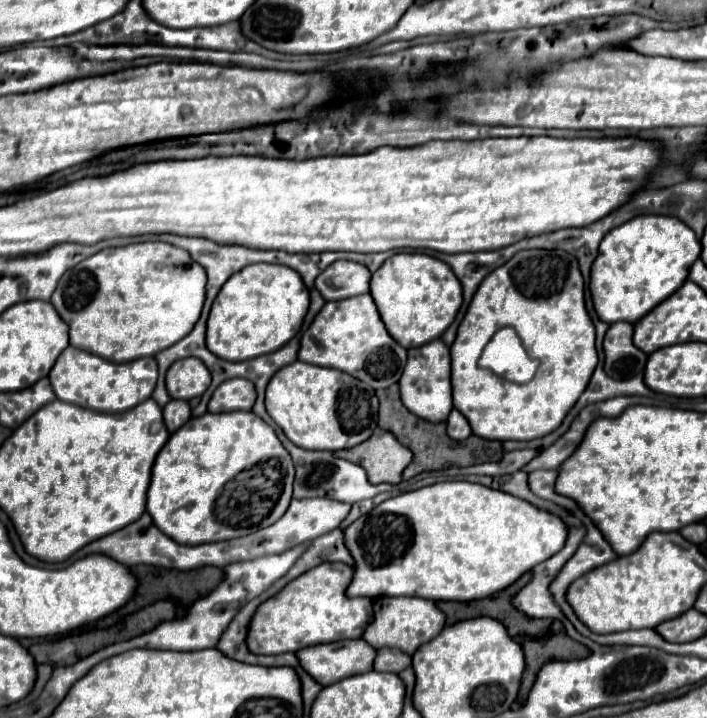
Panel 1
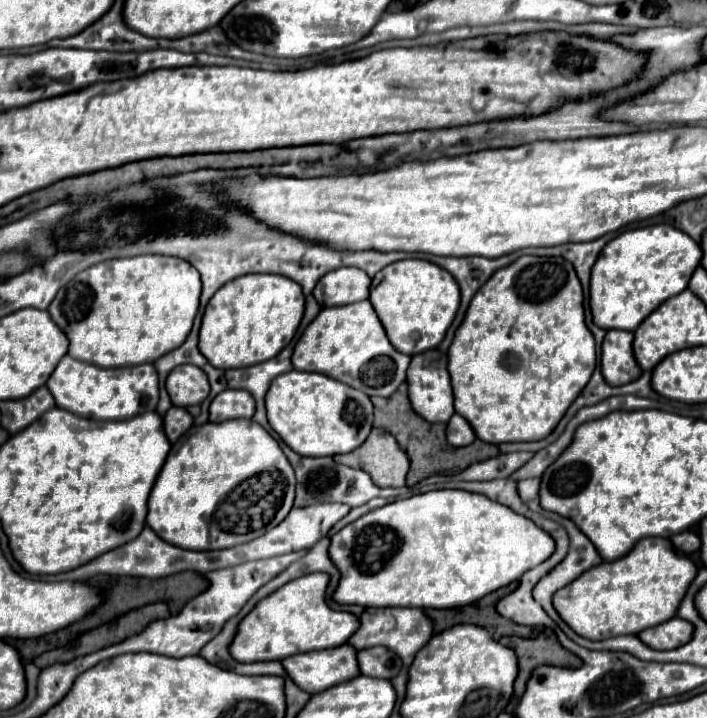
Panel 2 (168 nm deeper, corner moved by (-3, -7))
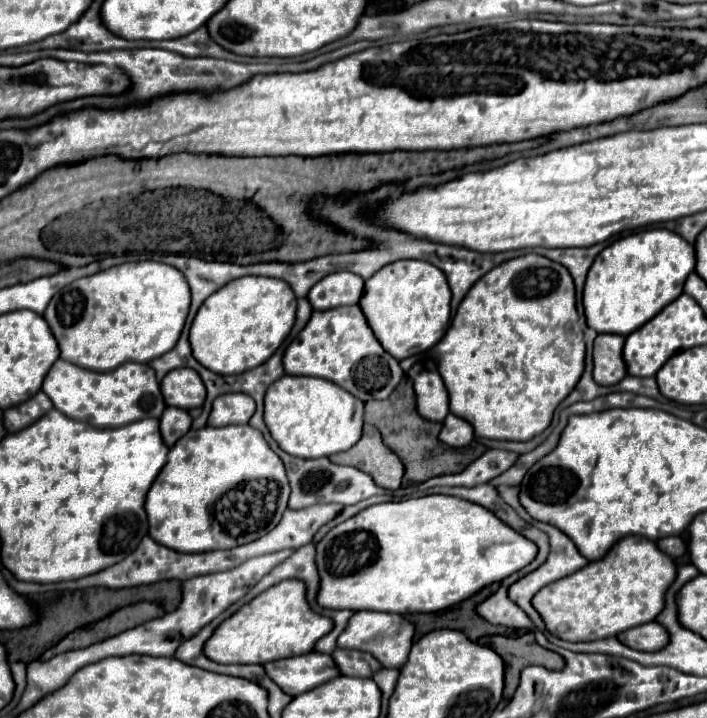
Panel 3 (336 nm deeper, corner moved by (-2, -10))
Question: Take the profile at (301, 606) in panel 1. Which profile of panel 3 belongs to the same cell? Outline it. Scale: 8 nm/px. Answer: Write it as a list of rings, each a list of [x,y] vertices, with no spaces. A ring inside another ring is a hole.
[[[285,580],[261,592],[257,598],[241,606],[233,616],[223,620],[213,636],[205,642],[205,656],[219,664],[265,664],[291,654],[307,654],[315,642],[333,628],[333,622],[315,614],[305,600],[305,584],[301,580]]]

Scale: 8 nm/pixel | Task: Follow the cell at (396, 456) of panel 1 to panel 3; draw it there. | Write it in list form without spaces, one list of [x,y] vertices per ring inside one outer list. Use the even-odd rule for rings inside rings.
[[[371,424],[363,426],[363,436],[353,448],[349,448],[347,452],[333,454],[329,460],[333,460],[333,464],[361,468],[363,472],[371,474],[377,486],[385,490],[397,490],[403,478],[401,460],[383,444],[381,434]]]

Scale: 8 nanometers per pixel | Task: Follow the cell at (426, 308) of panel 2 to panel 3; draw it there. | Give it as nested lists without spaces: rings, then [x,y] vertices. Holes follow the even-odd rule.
[[[397,260],[365,282],[359,306],[379,344],[397,360],[427,352],[449,328],[451,292],[445,274],[425,260]]]

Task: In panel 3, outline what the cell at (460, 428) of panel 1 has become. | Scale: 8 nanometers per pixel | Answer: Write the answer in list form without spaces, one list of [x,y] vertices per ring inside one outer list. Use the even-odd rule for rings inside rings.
[[[449,414],[443,420],[443,428],[439,432],[439,440],[445,442],[451,448],[463,448],[469,446],[473,440],[473,426],[453,414]]]

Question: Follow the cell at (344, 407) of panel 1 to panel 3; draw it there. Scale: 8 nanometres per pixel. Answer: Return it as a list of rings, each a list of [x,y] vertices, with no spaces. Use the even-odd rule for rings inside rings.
[[[281,376],[265,394],[265,424],[279,448],[299,458],[321,458],[357,444],[363,428],[363,402],[323,378]]]

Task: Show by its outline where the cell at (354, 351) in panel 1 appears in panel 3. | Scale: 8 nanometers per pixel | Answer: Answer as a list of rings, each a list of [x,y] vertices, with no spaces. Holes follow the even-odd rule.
[[[357,304],[325,312],[313,312],[307,326],[285,348],[283,368],[285,374],[317,376],[331,380],[351,392],[361,402],[387,398],[403,378],[399,362],[381,348]]]

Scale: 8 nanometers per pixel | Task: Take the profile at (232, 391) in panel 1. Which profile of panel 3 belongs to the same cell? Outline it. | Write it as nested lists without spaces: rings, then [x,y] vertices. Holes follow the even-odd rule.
[[[221,394],[213,402],[209,414],[209,426],[229,426],[229,424],[247,424],[255,412],[253,398],[247,394]]]

